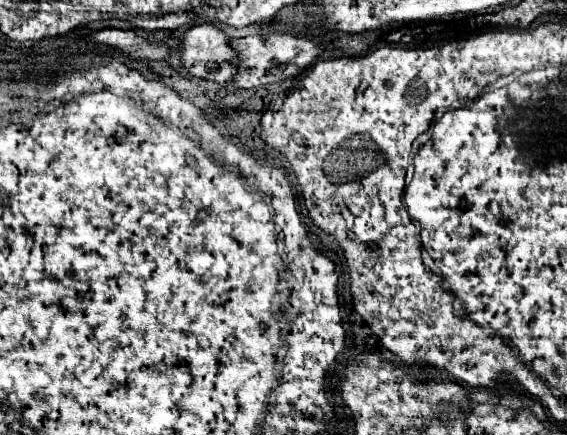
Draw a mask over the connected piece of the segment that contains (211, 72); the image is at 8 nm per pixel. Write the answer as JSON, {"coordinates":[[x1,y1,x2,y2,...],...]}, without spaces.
{"coordinates":[[210,22,192,26,182,38,182,64,196,76,214,82,228,82,236,74,240,54,232,50,232,40]]}

